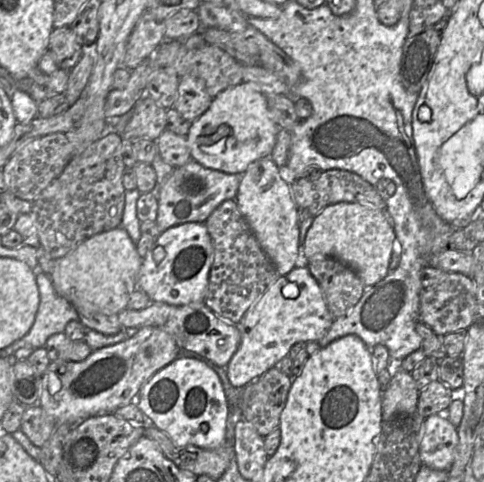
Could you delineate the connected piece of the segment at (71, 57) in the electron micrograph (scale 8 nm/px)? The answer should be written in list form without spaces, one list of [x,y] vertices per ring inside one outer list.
[[[70,26],[52,30],[49,49],[53,52],[58,67],[69,72],[76,66],[83,53],[83,45]]]

